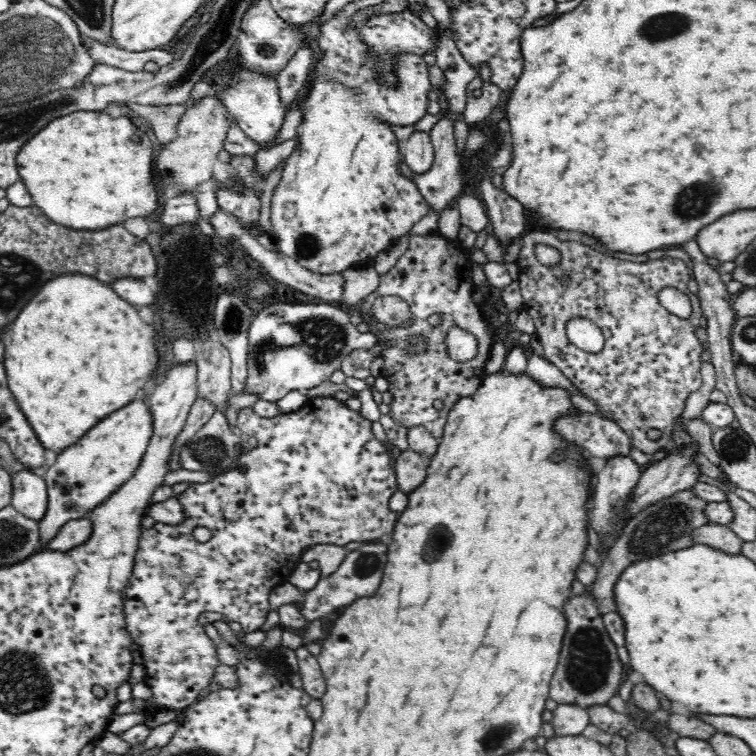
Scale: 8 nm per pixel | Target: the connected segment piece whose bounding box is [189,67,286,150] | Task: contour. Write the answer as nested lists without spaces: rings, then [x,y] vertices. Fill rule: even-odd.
[[[241,67],[240,70],[242,81],[237,87],[228,87],[216,92],[208,84],[198,82],[190,92],[189,99],[198,101],[204,96],[219,96],[225,103],[232,120],[252,142],[259,146],[259,150],[270,150],[270,148],[278,146],[277,139],[282,131],[284,116],[286,116],[286,110],[282,107],[282,101],[280,101],[280,94],[278,93],[278,82],[274,79],[266,79],[266,76],[252,75],[250,71]]]

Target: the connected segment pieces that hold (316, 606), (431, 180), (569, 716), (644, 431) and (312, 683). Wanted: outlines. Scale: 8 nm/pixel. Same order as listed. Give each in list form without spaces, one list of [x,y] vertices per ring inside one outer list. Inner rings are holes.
[[[362,543],[358,550],[348,553],[335,574],[328,576],[324,580],[319,580],[317,586],[308,593],[300,593],[294,585],[287,584],[278,586],[270,594],[270,605],[274,611],[278,611],[280,606],[294,604],[302,601],[301,614],[306,621],[321,619],[327,614],[336,611],[338,608],[344,608],[354,604],[358,598],[364,596],[374,596],[378,592],[378,586],[382,582],[382,572],[388,562],[388,547],[381,543]]]
[[[430,64],[427,65],[428,75],[430,75],[430,87],[432,91],[438,92],[438,104],[440,105],[440,110],[442,117],[438,119],[436,124],[433,126],[432,130],[430,130],[431,142],[433,143],[433,149],[435,150],[435,158],[432,164],[432,168],[428,170],[426,173],[416,173],[412,172],[406,166],[406,164],[402,164],[400,169],[404,172],[405,176],[408,178],[412,178],[422,194],[424,198],[429,203],[430,207],[436,209],[438,213],[442,212],[451,201],[456,200],[458,195],[462,194],[462,180],[458,175],[458,166],[460,166],[461,158],[456,155],[455,151],[455,142],[453,132],[454,130],[454,118],[452,118],[453,112],[451,110],[450,100],[448,100],[448,96],[446,96],[446,85],[447,79],[444,70],[438,64]]]
[[[559,704],[553,710],[551,720],[554,734],[558,736],[580,735],[590,724],[587,709],[578,705]]]
[[[549,230],[532,231],[531,233],[520,237],[520,243],[522,243],[522,248],[520,248],[520,251],[517,254],[517,261],[515,264],[518,268],[518,279],[521,286],[523,309],[528,311],[530,316],[533,318],[536,332],[539,335],[542,348],[544,349],[543,353],[564,373],[566,378],[570,379],[572,384],[575,384],[580,392],[584,394],[584,396],[595,403],[597,406],[597,414],[599,414],[602,418],[608,418],[612,422],[615,422],[628,435],[634,450],[640,450],[640,452],[643,452],[644,454],[653,455],[655,452],[664,449],[668,444],[670,444],[670,440],[672,440],[672,430],[674,430],[676,420],[678,420],[678,418],[682,417],[684,414],[686,400],[688,400],[688,398],[690,398],[694,392],[698,392],[698,390],[700,390],[700,386],[702,386],[703,382],[700,372],[700,368],[702,368],[700,354],[703,352],[703,348],[701,347],[701,343],[696,336],[696,330],[698,330],[700,326],[703,326],[704,316],[699,303],[698,295],[696,293],[692,293],[688,289],[688,282],[690,282],[692,276],[690,275],[690,270],[688,269],[686,262],[684,262],[682,259],[672,257],[661,257],[652,260],[647,259],[645,262],[621,260],[620,258],[615,258],[610,254],[600,252],[591,246],[586,246],[578,241],[574,241],[569,236],[560,235],[556,232],[550,232]],[[536,243],[542,243],[546,246],[550,246],[550,248],[554,248],[554,250],[557,250],[558,254],[560,254],[560,260],[558,260],[558,263],[548,265],[540,262],[540,260],[538,260],[538,256],[536,256],[536,250],[534,249]],[[566,273],[568,273],[568,277],[570,277],[570,286],[561,285],[561,278]],[[665,286],[674,286],[674,288],[678,288],[684,292],[684,294],[687,294],[692,307],[692,313],[689,319],[682,319],[677,315],[673,315],[666,308],[664,308],[664,306],[658,303],[656,294],[658,294],[658,291]],[[573,316],[590,318],[600,327],[600,329],[602,329],[602,333],[604,333],[605,338],[605,346],[602,351],[596,352],[596,354],[584,352],[584,350],[580,350],[580,348],[577,348],[571,344],[567,334],[565,333],[565,324],[566,321]]]
[[[305,646],[294,650],[299,664],[303,690],[311,699],[321,701],[327,690],[326,681],[317,657],[310,655]]]

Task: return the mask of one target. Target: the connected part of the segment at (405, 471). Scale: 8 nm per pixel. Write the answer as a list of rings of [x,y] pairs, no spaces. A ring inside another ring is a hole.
[[[410,448],[407,451],[402,451],[395,458],[393,466],[398,488],[406,494],[412,492],[412,489],[424,480],[426,467],[419,452]]]

